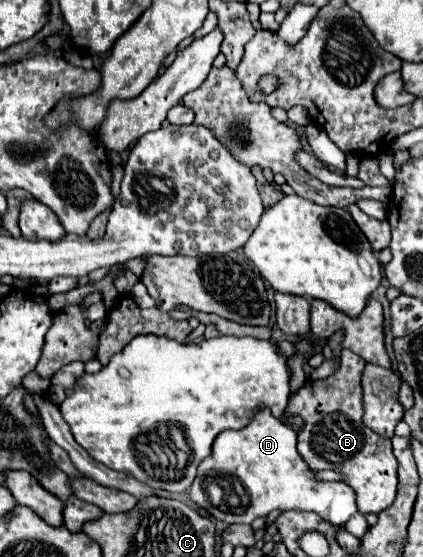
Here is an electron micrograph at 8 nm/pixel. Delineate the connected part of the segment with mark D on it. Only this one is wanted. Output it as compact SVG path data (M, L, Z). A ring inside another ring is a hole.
M263 408L255 414L255 420L243 430L227 430L221 432L215 438L211 454L201 462L199 476L195 478L191 492L191 500L205 508L213 518L225 522L225 524L251 524L255 518L267 518L271 512L289 512L289 510L303 510L303 512L315 512L323 520L331 524L345 524L355 512L355 492L349 488L345 482L335 480L335 482L319 482L315 480L315 470L307 466L307 462L299 456L297 450L297 434L295 430L277 420L269 408ZM209 472L219 472L219 474L231 474L239 478L243 484L247 496L249 496L249 506L245 508L243 514L227 514L221 512L219 508L211 506L203 482Z

